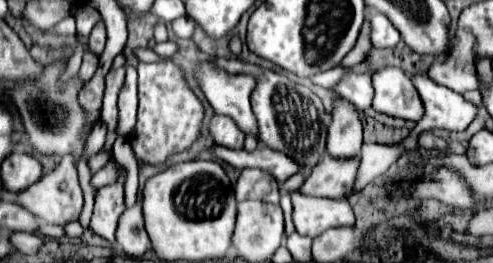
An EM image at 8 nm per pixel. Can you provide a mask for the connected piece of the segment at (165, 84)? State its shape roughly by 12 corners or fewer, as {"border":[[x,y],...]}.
{"border":[[139,62],[129,144],[163,166],[201,134],[205,110],[173,64]]}

